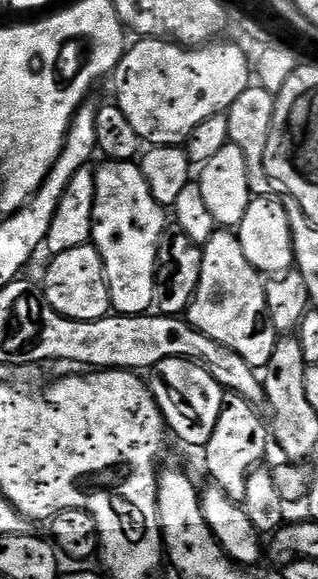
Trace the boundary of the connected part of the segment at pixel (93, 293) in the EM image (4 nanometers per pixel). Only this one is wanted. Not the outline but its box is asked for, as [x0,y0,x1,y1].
[40,243,111,322]

